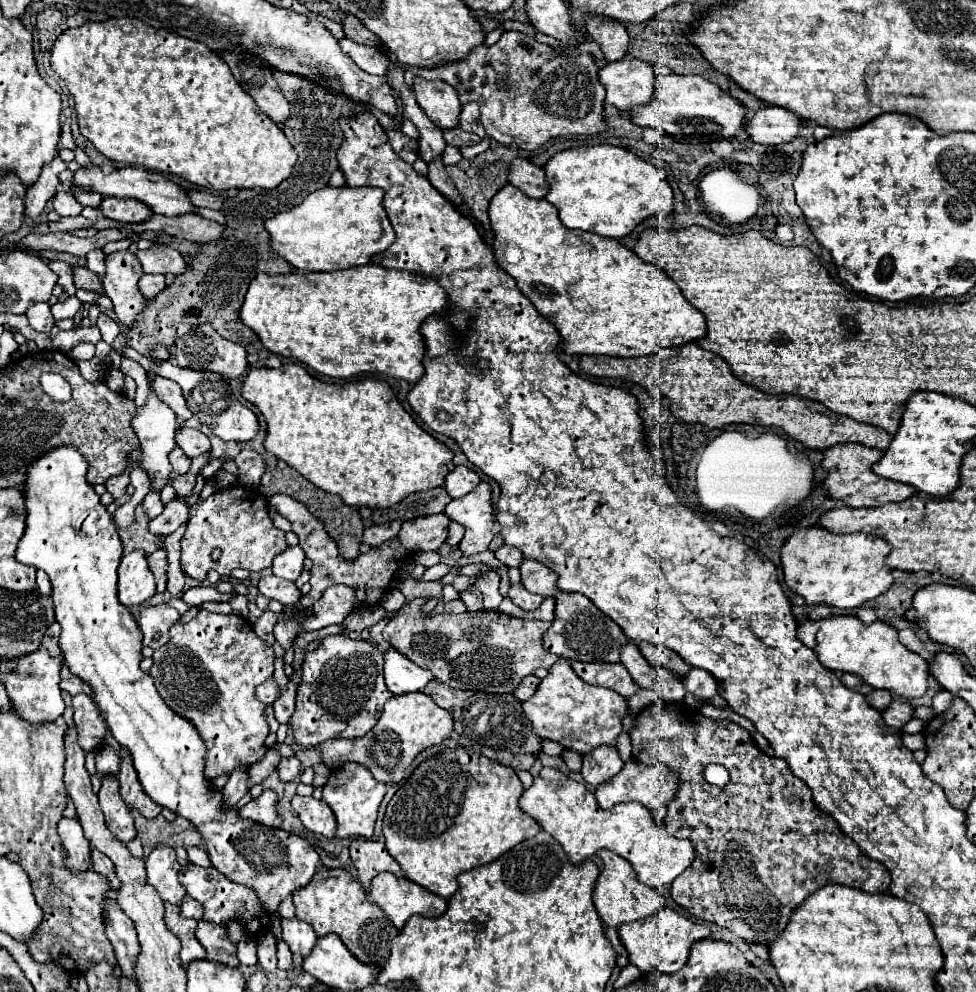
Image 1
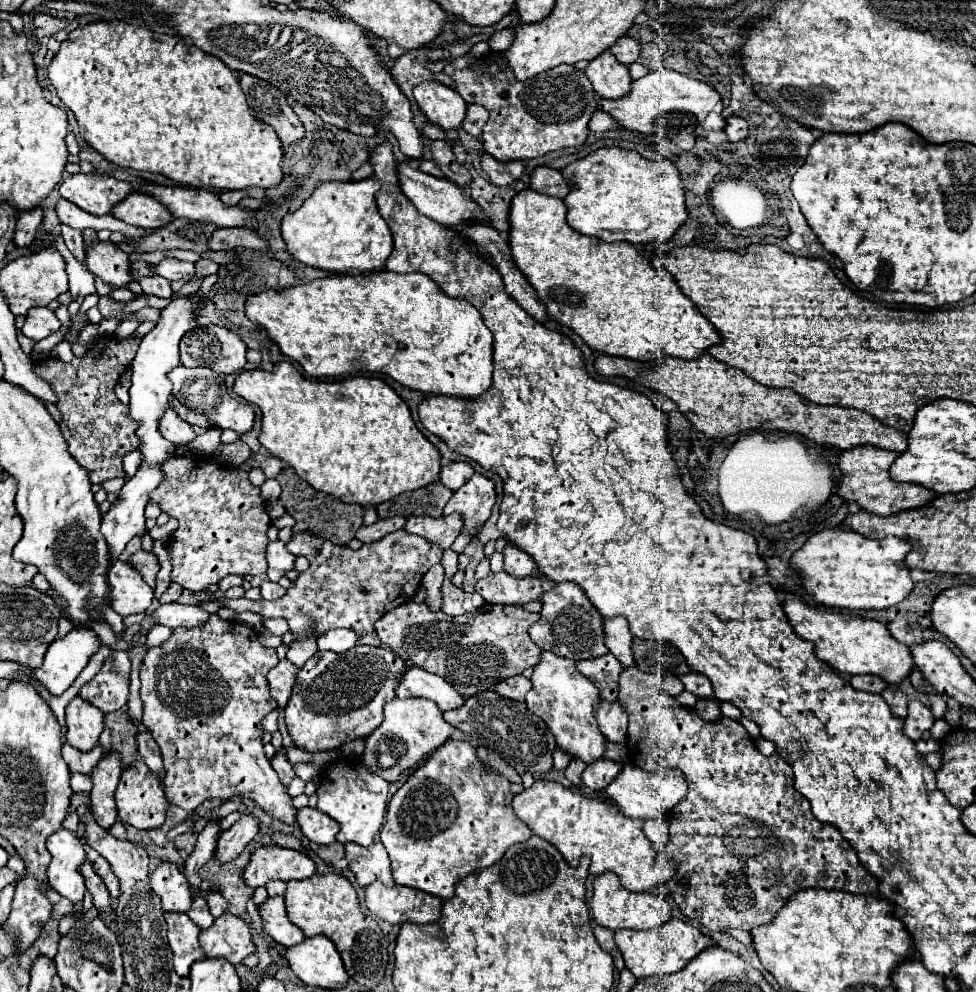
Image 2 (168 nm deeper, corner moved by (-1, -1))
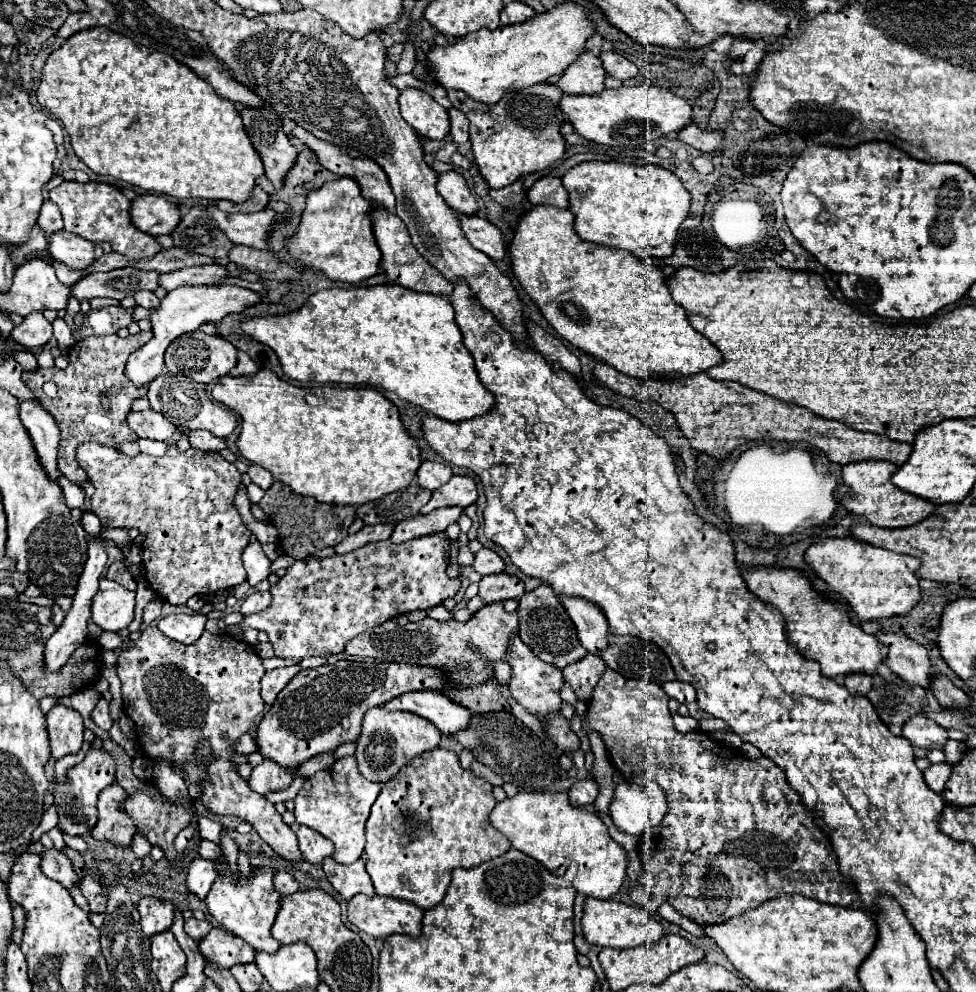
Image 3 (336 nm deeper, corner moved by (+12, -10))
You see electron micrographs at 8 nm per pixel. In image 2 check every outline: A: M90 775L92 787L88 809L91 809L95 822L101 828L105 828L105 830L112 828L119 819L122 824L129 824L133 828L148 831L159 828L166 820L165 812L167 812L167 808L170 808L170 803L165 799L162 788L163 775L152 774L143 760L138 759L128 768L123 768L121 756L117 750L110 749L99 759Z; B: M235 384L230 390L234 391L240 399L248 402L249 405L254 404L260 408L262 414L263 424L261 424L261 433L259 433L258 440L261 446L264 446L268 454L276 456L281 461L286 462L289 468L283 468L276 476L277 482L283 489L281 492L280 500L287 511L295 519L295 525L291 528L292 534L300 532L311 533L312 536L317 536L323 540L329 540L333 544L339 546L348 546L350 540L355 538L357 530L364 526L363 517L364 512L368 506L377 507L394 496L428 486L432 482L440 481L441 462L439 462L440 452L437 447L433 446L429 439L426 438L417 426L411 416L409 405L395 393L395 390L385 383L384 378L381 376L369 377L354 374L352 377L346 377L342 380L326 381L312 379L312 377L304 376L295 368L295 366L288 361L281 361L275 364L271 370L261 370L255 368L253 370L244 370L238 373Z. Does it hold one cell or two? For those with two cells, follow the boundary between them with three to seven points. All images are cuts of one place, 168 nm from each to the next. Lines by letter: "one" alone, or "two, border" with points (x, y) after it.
A: two, border (124, 768), (120, 773), (113, 794), (116, 816), (118, 818)
B: two, border (289, 467), (292, 467), (317, 490), (343, 501), (358, 503), (366, 507)

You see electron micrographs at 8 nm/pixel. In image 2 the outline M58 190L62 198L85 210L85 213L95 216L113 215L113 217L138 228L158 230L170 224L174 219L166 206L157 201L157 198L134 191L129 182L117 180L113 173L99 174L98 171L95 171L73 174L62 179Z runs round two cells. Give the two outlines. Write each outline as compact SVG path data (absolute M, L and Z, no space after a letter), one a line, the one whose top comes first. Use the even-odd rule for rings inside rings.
M98 171L70 175L62 179L62 182L58 185L58 190L62 198L85 210L85 213L95 216L112 215L114 206L120 204L134 191L129 182L117 180L117 178L114 178L113 173L104 172L99 174Z
M140 191L114 206L113 217L138 228L158 230L170 224L174 217L157 198Z

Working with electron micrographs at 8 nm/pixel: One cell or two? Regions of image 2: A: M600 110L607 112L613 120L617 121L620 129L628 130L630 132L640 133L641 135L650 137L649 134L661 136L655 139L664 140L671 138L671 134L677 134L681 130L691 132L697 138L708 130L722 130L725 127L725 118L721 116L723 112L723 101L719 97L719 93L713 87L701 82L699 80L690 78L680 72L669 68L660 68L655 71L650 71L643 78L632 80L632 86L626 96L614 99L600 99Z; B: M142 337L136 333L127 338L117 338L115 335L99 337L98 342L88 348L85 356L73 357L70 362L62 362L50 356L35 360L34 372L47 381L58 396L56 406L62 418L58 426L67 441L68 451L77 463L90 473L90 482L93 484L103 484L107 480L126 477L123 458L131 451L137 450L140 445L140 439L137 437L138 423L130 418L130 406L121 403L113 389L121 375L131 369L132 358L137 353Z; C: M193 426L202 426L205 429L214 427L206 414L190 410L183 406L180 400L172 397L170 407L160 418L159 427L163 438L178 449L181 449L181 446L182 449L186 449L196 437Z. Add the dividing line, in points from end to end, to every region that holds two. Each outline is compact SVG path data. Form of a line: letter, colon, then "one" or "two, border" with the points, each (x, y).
A: one
B: one
C: two, border (170, 406), (181, 417), (192, 426)

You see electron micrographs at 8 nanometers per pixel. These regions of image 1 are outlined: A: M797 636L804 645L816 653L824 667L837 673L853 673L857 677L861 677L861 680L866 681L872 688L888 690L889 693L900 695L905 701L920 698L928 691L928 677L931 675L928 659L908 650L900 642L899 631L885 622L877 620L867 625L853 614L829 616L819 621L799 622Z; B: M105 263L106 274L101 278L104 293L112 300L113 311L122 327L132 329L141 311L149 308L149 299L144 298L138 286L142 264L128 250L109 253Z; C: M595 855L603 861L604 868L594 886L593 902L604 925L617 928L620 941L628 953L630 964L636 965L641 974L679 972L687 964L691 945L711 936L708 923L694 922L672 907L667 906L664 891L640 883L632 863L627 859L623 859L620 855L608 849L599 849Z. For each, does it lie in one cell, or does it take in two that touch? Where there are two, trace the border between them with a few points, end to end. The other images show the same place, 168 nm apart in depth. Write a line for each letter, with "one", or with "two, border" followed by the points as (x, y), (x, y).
A: one
B: one
C: two, border (666, 906), (661, 907), (650, 916), (645, 916), (631, 922), (623, 922), (617, 928)

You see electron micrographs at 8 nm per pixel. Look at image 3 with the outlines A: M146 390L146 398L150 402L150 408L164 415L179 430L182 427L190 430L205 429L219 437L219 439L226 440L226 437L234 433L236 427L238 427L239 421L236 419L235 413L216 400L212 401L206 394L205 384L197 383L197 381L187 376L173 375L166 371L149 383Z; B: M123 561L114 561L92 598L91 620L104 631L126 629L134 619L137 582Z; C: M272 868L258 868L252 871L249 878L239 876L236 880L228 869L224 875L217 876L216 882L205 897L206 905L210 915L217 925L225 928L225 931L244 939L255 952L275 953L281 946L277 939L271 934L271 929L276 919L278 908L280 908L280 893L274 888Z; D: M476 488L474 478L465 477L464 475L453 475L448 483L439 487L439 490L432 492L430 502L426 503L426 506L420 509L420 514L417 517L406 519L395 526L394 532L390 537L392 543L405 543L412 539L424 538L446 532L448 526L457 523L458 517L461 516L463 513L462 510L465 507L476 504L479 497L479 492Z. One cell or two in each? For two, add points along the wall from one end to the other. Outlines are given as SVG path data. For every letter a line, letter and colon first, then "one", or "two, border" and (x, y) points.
A: one
B: two, border (105, 577), (119, 582), (135, 592)
C: one
D: two, border (461, 510), (458, 506), (441, 506), (426, 514), (418, 514)

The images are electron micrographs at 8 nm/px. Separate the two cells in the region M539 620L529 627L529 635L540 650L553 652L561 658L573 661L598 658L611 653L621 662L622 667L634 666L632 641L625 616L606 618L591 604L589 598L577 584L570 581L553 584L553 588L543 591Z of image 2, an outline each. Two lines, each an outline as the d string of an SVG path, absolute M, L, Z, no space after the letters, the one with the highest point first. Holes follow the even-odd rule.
M570 581L554 583L553 588L543 591L539 601L542 605L539 620L529 627L529 635L541 651L553 652L573 661L598 658L610 653L604 644L604 616L577 584Z
M625 616L603 618L604 644L610 653L621 662L622 667L634 666L632 641L634 637L629 631Z

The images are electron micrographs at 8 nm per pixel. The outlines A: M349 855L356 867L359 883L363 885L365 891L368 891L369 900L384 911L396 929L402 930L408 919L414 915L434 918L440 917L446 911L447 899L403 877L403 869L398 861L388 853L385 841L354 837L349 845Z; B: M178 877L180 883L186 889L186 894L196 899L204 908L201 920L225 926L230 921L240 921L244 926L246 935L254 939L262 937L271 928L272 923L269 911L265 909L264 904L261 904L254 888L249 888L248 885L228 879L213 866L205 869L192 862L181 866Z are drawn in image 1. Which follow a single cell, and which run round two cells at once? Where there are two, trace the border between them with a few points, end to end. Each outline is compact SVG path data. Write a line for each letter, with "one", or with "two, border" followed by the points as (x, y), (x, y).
A: two, border (402, 877), (383, 870), (370, 882), (368, 891)
B: one

